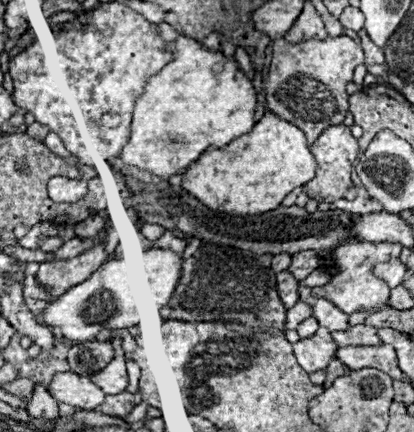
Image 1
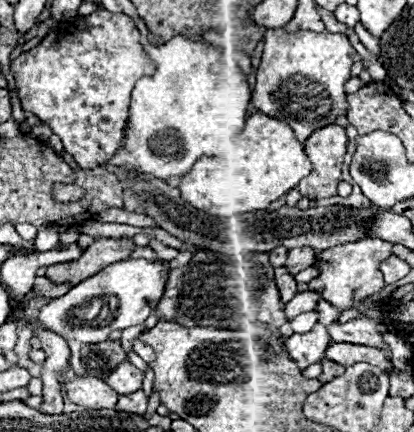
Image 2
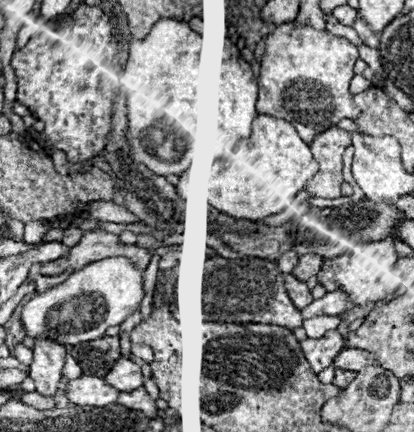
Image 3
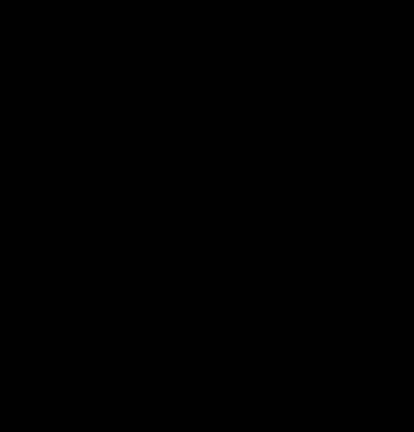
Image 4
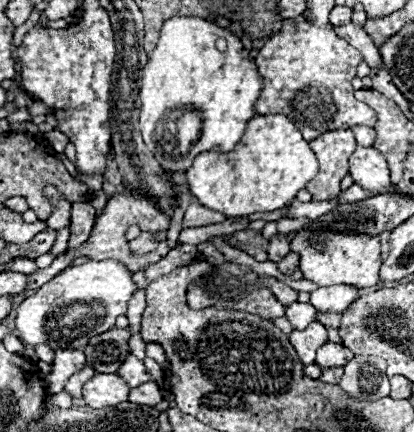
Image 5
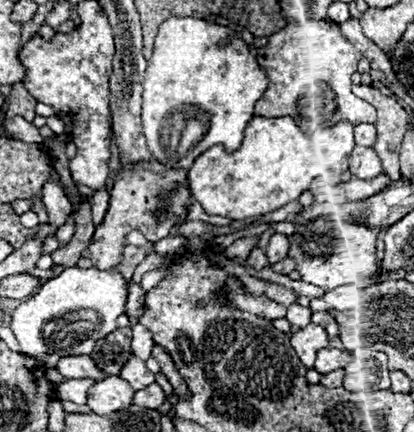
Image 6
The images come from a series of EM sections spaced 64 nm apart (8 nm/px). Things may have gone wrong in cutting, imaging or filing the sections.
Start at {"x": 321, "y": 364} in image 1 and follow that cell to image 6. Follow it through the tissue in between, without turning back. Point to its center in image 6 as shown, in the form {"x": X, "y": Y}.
{"x": 307, "y": 342}

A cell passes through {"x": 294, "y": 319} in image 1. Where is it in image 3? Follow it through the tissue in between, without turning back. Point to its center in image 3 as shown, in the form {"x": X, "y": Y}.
{"x": 338, "y": 303}

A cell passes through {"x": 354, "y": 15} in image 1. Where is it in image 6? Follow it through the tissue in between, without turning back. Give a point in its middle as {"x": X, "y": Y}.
{"x": 338, "y": 13}

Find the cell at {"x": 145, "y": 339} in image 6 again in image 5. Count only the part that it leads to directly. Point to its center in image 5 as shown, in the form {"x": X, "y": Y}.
{"x": 137, "y": 345}

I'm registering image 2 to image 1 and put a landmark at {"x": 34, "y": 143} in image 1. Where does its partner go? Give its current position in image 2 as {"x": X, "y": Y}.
{"x": 35, "y": 147}

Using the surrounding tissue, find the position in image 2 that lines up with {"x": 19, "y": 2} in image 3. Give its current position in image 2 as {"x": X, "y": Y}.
{"x": 26, "y": 7}

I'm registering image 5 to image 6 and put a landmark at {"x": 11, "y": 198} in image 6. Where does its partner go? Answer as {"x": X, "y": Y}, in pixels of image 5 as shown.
{"x": 11, "y": 195}

